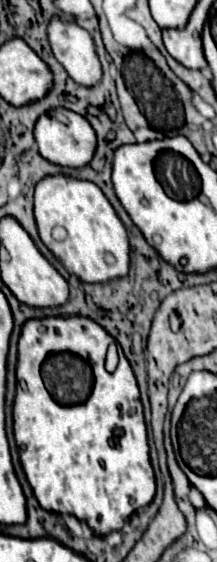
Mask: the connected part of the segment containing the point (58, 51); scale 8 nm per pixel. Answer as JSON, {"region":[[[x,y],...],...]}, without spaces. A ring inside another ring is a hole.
{"region":[[[54,16],[48,22],[48,40],[56,60],[66,68],[70,78],[82,86],[94,86],[102,78],[92,36],[76,22],[64,22]]]}

